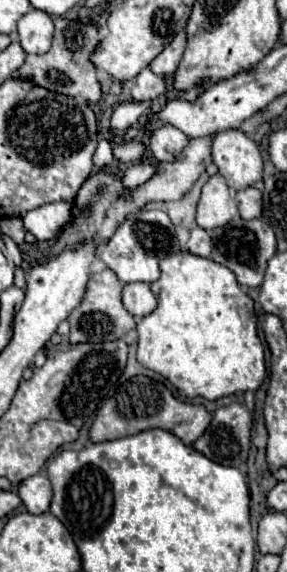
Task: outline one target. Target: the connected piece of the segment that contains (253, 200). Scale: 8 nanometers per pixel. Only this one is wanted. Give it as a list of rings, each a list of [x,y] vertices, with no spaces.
[[[246,187],[238,191],[236,203],[242,219],[258,219],[262,213],[262,193],[256,187]]]

